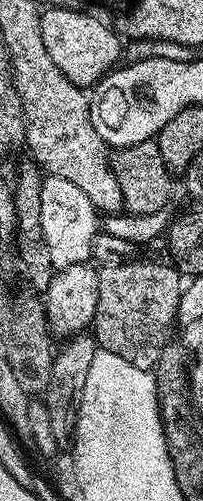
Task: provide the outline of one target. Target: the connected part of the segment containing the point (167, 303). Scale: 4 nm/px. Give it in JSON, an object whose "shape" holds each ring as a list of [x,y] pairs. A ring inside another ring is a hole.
{"shape":[[[138,260],[114,261],[99,268],[96,315],[93,317],[92,334],[99,348],[120,355],[122,359],[127,359],[128,363],[140,370],[152,371],[158,365],[164,346],[169,344],[172,325],[177,322],[184,279],[173,264],[164,265]]]}

